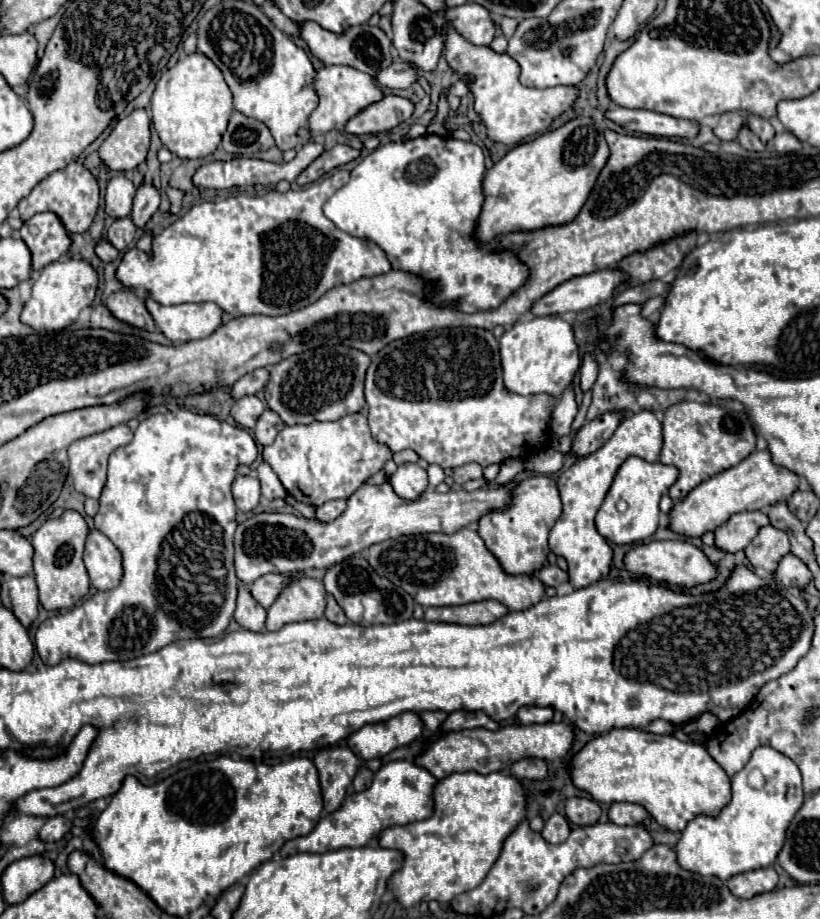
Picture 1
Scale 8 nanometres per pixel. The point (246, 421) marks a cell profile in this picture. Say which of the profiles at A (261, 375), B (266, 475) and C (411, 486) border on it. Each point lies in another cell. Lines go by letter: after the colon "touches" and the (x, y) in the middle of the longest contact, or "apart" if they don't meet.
A: touches (246, 395)
B: apart
C: apart

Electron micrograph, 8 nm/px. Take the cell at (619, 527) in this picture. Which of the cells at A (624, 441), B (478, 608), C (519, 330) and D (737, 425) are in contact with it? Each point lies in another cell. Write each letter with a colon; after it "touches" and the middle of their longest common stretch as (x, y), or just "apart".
A: touches (610, 486)
B: apart
C: apart
D: touches (677, 470)

